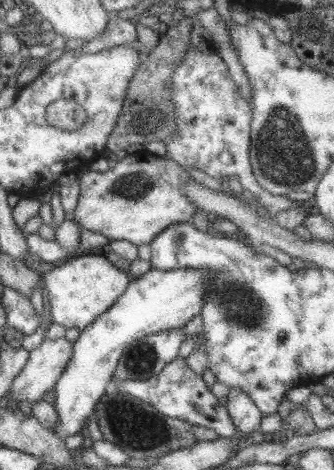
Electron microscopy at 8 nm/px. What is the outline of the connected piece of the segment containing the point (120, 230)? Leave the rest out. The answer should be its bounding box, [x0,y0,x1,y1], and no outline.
[71,150,195,246]

